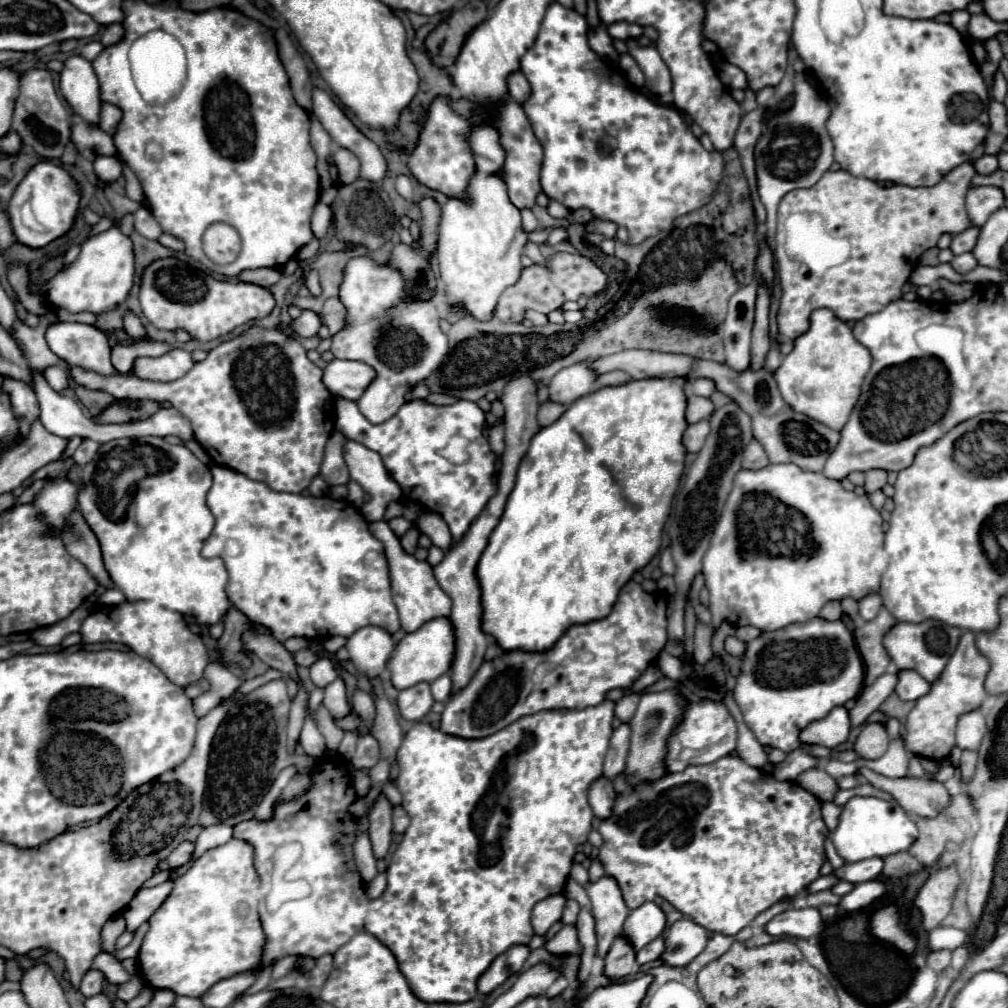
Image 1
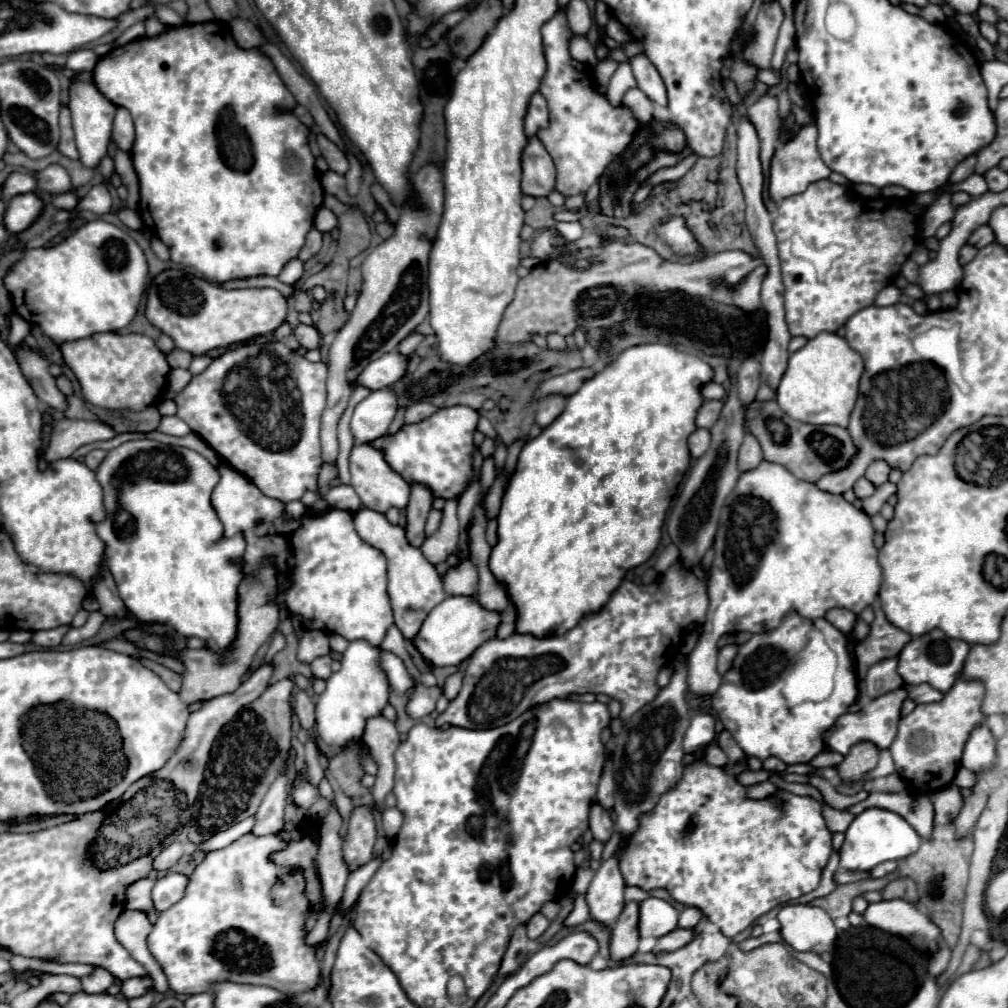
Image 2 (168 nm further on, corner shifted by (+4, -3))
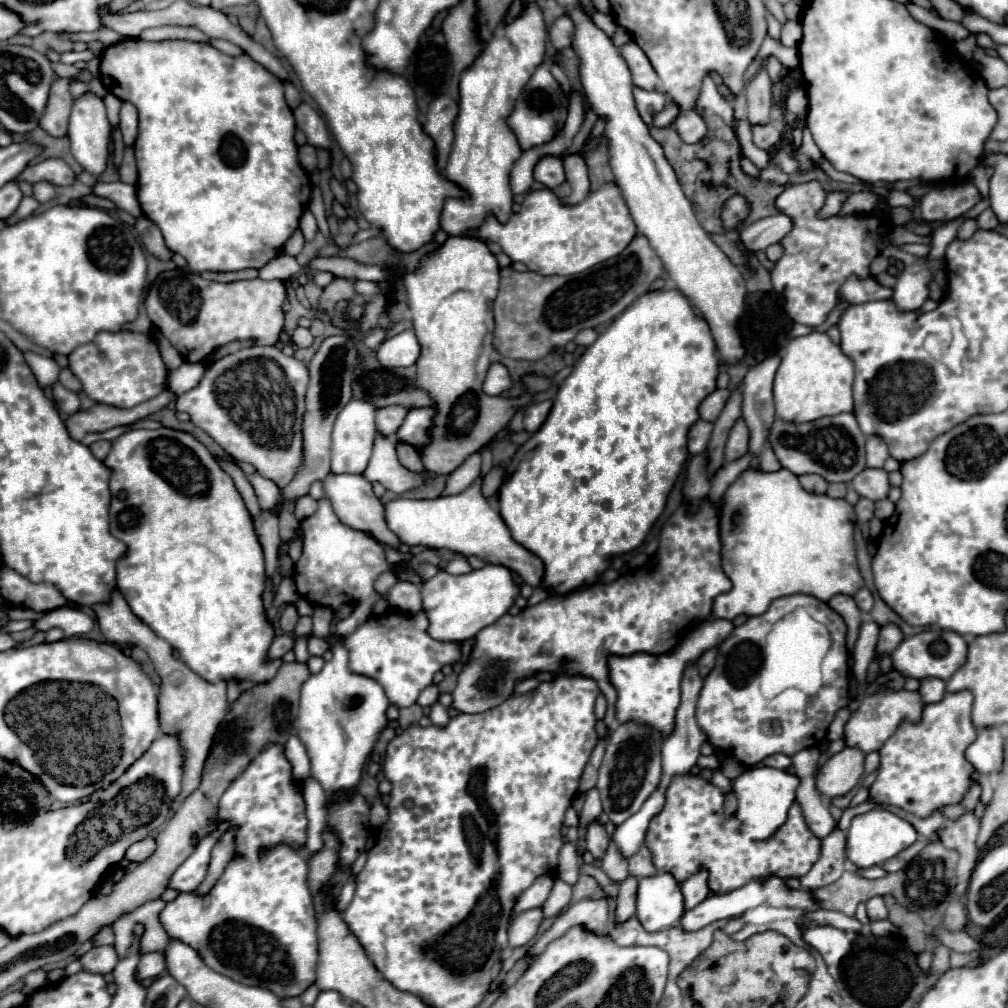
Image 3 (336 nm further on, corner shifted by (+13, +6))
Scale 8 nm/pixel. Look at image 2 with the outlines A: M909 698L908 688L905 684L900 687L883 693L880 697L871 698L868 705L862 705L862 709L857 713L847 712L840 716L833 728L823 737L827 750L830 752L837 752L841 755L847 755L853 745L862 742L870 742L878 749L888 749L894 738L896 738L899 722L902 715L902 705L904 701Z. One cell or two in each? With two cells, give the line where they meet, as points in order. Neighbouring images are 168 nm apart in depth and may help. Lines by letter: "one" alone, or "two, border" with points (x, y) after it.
A: one

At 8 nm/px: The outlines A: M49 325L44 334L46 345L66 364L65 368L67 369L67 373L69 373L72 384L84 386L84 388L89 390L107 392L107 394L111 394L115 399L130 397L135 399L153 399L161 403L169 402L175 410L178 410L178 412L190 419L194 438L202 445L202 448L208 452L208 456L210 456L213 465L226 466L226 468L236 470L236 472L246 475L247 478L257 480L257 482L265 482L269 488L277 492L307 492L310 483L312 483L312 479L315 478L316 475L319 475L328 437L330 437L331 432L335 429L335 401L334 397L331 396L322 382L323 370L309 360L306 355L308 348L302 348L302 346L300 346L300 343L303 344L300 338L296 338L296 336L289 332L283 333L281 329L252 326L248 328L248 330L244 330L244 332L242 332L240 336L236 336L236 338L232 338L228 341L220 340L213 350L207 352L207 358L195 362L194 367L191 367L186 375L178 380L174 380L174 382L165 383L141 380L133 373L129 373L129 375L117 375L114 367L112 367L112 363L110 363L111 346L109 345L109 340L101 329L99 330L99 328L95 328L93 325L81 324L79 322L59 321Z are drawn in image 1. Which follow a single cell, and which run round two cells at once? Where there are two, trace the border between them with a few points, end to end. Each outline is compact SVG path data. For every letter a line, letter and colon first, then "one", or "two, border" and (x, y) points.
A: two, border (66, 365), (79, 365), (102, 374), (116, 375)

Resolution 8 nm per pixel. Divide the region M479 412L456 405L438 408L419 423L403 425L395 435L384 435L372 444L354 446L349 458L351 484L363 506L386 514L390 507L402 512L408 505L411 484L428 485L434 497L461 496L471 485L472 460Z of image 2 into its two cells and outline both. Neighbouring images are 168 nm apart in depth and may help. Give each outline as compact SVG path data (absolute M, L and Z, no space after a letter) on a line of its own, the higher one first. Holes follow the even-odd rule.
M463 405L438 408L436 413L425 420L403 425L395 435L387 433L371 445L383 451L386 462L409 484L424 483L428 485L434 497L451 499L461 496L471 485L475 451L473 436L477 430L479 416L477 410Z
M371 444L354 446L349 458L349 471L352 487L354 487L363 506L384 514L390 507L396 507L402 512L407 507L411 484L390 467L381 449L373 447Z

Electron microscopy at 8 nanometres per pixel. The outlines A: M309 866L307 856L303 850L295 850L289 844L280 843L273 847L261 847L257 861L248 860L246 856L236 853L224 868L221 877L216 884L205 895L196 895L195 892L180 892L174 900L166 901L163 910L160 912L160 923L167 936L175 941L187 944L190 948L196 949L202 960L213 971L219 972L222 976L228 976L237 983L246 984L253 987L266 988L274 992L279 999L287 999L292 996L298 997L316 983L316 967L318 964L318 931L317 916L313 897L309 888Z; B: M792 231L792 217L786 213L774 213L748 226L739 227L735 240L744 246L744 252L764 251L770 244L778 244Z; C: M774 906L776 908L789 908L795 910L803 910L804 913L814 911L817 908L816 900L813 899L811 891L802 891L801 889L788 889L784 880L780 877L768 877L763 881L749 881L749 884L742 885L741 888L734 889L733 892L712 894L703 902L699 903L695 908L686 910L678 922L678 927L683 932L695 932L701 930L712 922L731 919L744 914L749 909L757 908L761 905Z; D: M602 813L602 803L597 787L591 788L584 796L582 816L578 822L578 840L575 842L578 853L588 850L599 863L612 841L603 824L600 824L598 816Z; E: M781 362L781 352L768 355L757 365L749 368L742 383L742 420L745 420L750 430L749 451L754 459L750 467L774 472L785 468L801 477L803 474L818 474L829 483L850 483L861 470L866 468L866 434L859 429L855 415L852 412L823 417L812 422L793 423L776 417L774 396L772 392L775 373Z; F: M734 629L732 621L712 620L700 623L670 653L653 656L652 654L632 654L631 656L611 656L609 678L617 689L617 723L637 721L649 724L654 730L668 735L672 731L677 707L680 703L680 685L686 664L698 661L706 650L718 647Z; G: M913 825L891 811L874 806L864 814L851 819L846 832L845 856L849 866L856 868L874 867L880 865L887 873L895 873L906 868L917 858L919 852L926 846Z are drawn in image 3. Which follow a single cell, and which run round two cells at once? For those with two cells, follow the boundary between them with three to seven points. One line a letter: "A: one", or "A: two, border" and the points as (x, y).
A: one
B: one
C: one
D: two, border (596, 820), (594, 819), (586, 826), (584, 835), (586, 849)
E: two, border (776, 417), (768, 429), (767, 438), (776, 460), (782, 467)
F: one
G: two, border (921, 839), (915, 840), (891, 858), (879, 864)

